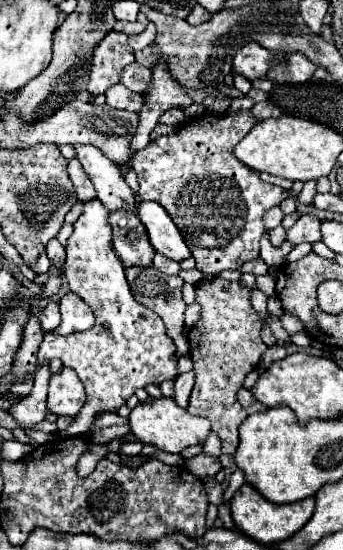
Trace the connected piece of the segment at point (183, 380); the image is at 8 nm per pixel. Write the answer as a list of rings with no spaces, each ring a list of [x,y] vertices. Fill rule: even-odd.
[[[192,371],[178,375],[176,385],[174,385],[174,389],[176,389],[176,391],[174,391],[174,401],[176,401],[182,409],[186,409],[186,405],[188,405],[188,397],[190,397],[192,385],[194,385],[194,373],[192,373]]]

